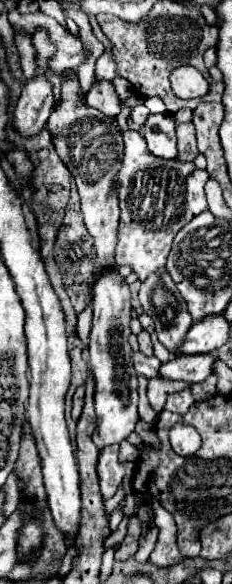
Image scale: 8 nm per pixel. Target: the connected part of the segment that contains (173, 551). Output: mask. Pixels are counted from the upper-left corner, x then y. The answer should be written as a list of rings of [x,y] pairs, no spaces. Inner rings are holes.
[[[156,500],[150,501],[155,514],[154,523],[159,529],[155,550],[149,556],[149,562],[157,568],[169,568],[179,562],[185,562],[176,542],[177,527],[171,513],[167,512]]]

